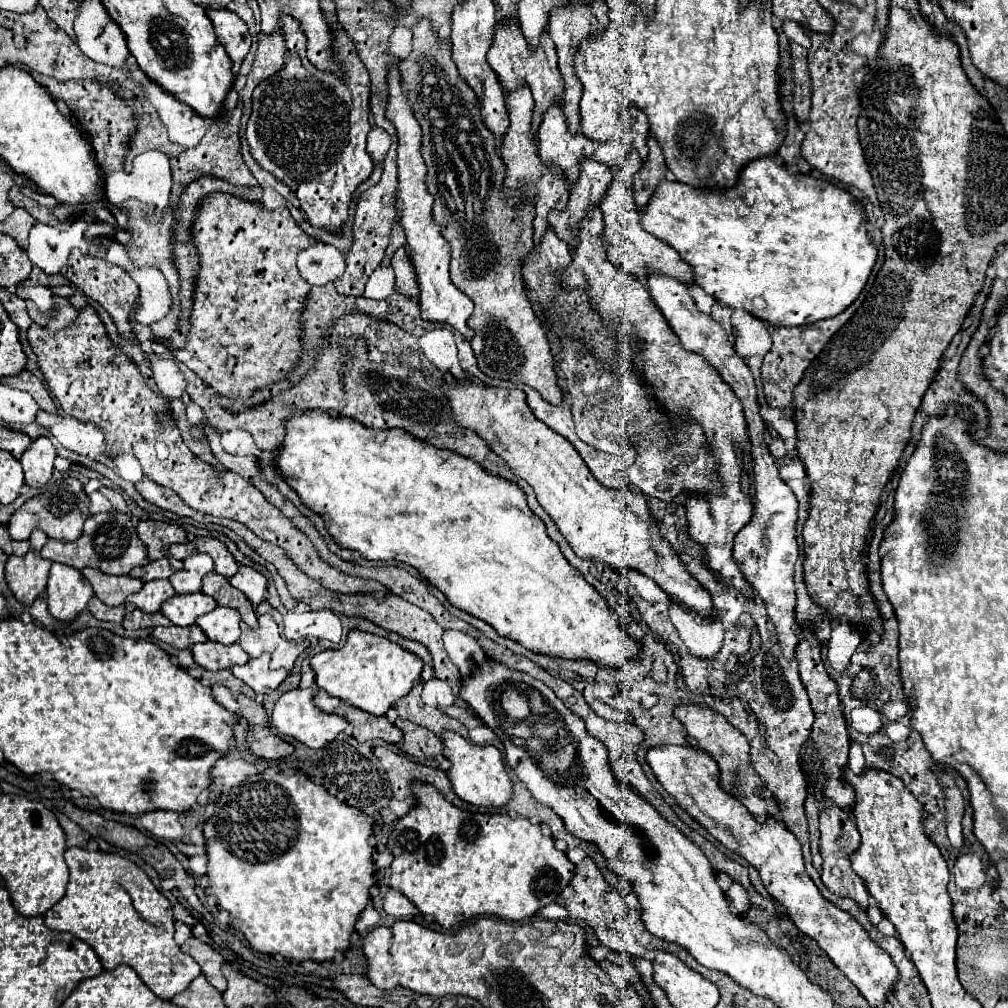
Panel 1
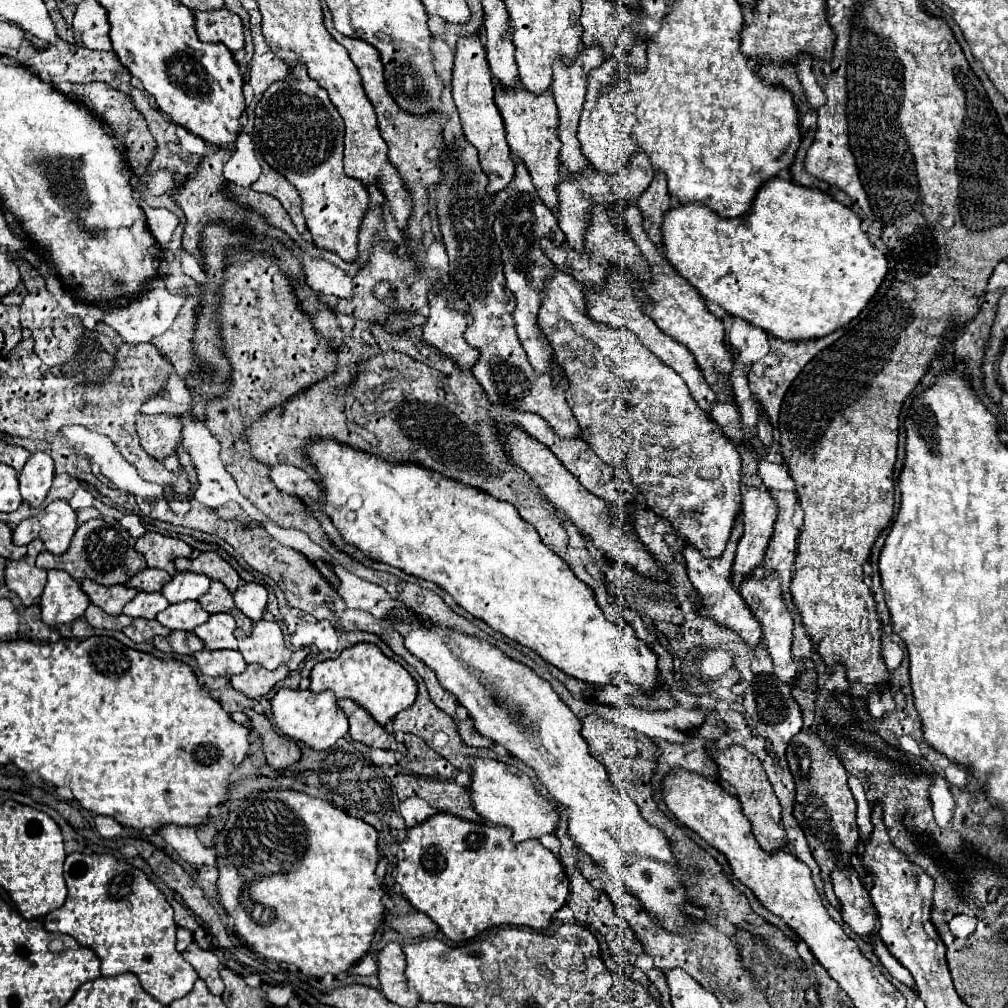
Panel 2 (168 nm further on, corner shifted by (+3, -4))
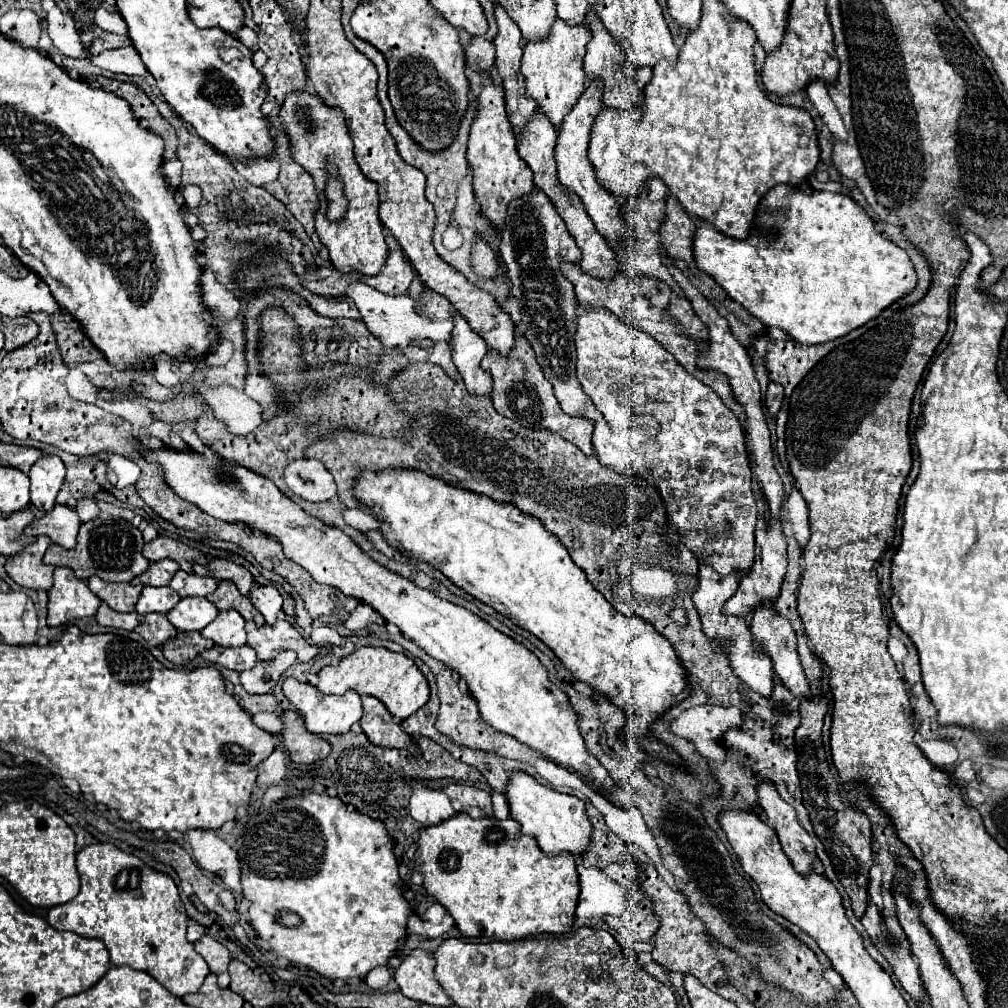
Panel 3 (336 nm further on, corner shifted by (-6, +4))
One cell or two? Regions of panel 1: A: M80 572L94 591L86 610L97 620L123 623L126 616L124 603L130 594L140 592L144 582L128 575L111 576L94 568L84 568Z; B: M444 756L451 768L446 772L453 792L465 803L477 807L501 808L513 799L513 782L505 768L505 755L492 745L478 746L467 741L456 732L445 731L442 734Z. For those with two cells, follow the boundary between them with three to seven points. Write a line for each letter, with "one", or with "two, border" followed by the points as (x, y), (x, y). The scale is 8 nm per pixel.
A: two, border (94, 595), (109, 605), (123, 605)
B: one

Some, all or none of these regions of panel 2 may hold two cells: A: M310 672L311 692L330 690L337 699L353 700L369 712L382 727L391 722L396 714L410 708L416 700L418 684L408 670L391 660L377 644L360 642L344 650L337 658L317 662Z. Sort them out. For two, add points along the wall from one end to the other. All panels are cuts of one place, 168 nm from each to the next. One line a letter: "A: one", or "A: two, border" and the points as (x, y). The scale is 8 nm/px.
A: one

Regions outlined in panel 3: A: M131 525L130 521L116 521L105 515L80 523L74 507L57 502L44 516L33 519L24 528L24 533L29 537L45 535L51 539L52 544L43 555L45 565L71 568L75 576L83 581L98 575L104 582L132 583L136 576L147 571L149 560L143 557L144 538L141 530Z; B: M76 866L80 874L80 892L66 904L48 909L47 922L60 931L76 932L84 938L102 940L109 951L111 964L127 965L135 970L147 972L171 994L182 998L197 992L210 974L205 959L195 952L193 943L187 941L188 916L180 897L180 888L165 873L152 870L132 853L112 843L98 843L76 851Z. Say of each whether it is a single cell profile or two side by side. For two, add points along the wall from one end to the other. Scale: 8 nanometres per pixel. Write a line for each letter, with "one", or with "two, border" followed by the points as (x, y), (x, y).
A: two, border (80, 523), (76, 534), (76, 542), (72, 547), (65, 548), (52, 543)
B: one

